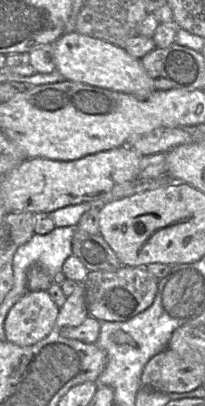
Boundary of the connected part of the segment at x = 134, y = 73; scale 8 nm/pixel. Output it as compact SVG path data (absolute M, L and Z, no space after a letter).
M76 31L70 32L68 34L63 34L53 44L53 46L54 46L54 58L55 58L56 70L67 81L84 83L84 84L88 84L88 85L91 85L91 86L94 86L94 87L100 87L100 88L104 88L104 89L116 91L116 92L126 93L126 94L133 95L137 98L146 98L147 96L149 96L154 91L163 91L163 90L156 90L155 89L154 83L153 83L152 79L149 77L149 75L147 74L146 70L143 68L143 66L140 62L140 59L136 59L136 58L130 56L122 47L118 47L118 46L113 45L109 42L106 42L106 41L103 41L103 40L100 40L100 39L97 39L97 38L94 38L94 37L90 37L90 36L87 36L87 35L77 33Z

